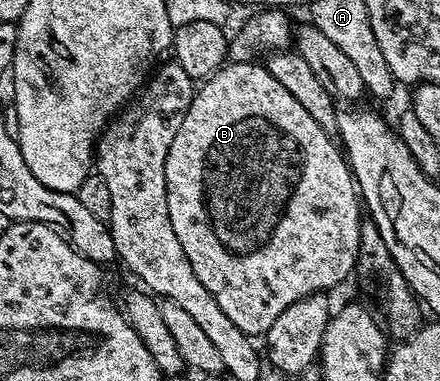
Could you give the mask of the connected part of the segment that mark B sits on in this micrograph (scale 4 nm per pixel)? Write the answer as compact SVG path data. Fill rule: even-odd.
M251 60L225 64L224 68L197 88L196 96L186 111L186 119L182 119L182 127L178 127L174 143L170 143L170 155L166 155L166 203L170 207L170 227L174 227L178 243L182 243L182 251L186 251L186 259L190 259L194 275L198 275L202 287L214 295L214 303L222 307L230 323L234 323L238 331L256 339L259 333L260 336L267 334L274 319L278 319L286 307L315 293L327 294L328 289L342 284L354 273L360 242L362 198L356 178L348 167L348 158L334 140L333 134L314 121L310 111L306 111L306 107L302 107L302 103L298 103L298 99L294 99L294 95L290 95L290 91L278 83L278 79L274 79L274 75L270 75L267 67L252 64Z

